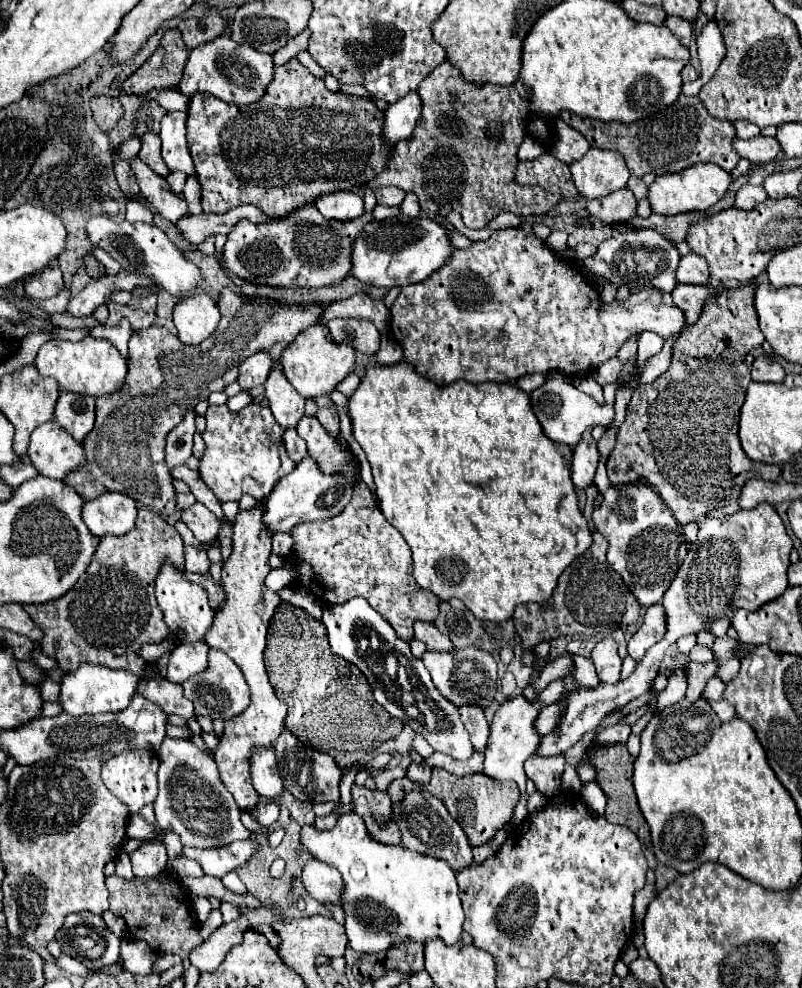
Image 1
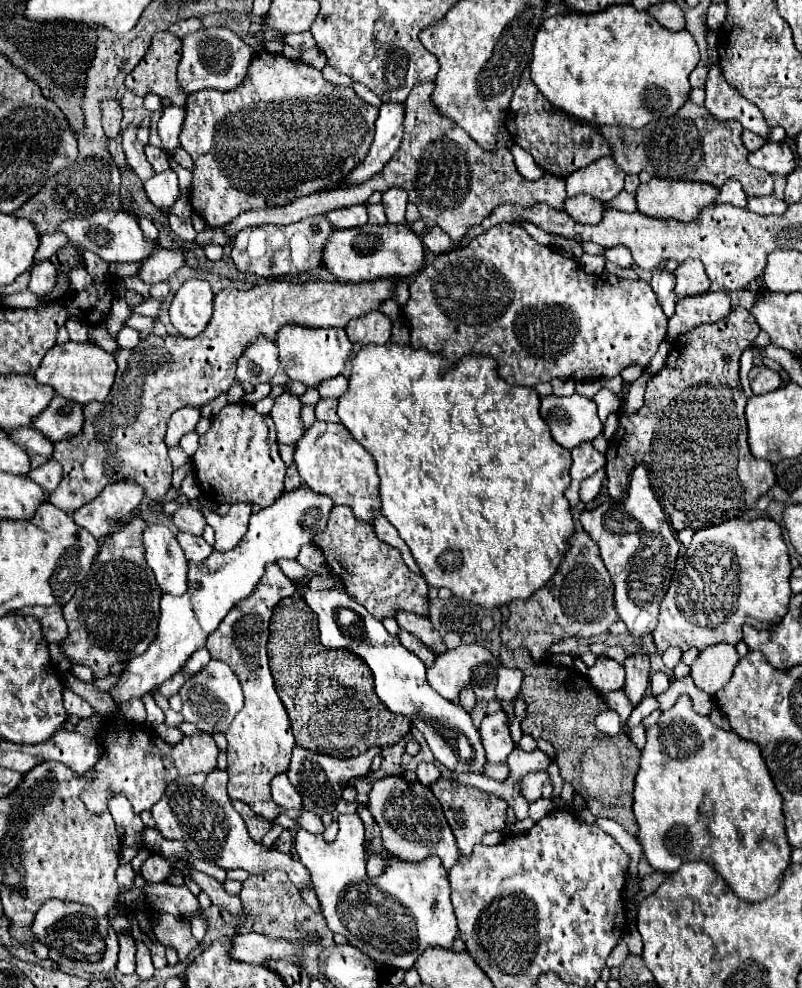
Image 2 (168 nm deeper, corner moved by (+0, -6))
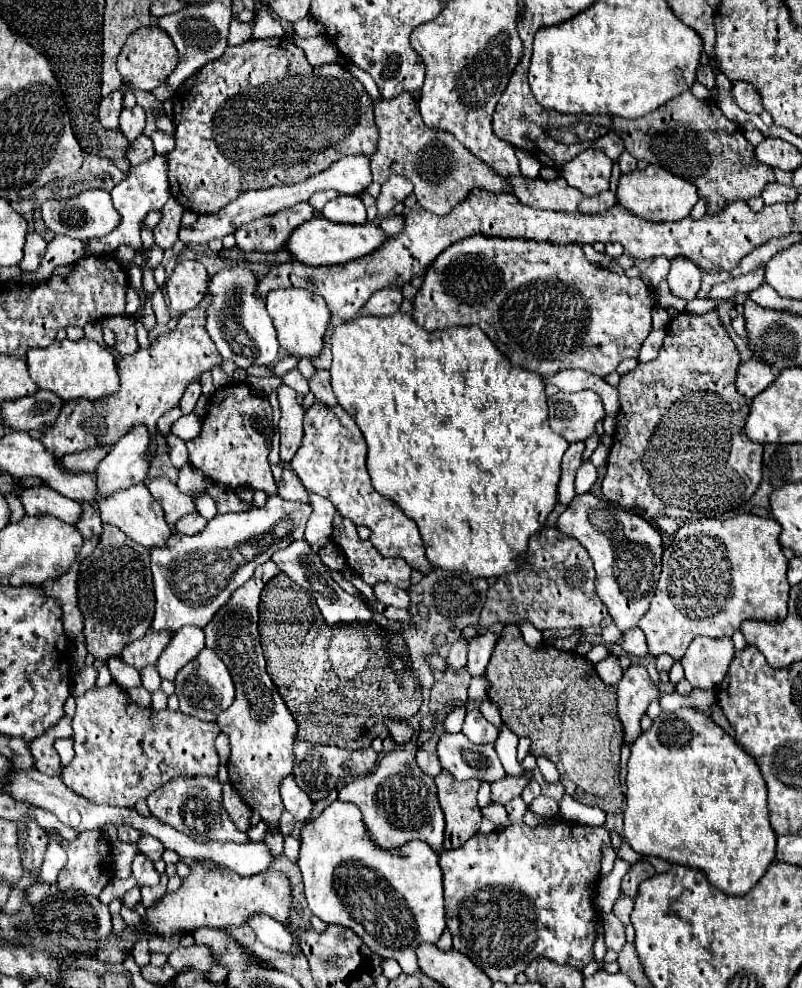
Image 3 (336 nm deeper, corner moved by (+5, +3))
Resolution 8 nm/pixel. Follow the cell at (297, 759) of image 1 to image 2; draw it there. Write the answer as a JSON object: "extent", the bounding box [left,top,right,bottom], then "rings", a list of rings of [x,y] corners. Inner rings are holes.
{"extent":[287,747,381,815],"rings":[[[295,747],[293,749],[293,757],[291,757],[291,767],[287,771],[287,777],[293,783],[293,787],[297,787],[297,791],[301,793],[301,797],[303,797],[303,809],[315,811],[317,815],[333,813],[335,805],[341,799],[343,789],[349,785],[349,781],[353,777],[365,777],[371,771],[373,757],[379,755],[379,753],[381,753],[379,747],[369,747],[359,757],[337,759],[337,757],[331,757],[331,755],[321,755],[321,753],[313,753],[313,751]]]}

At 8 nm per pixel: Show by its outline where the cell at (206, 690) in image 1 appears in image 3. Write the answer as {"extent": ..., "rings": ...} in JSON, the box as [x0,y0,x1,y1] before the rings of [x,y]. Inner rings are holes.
{"extent":[174,648,236,722],"rings":[[[204,648],[190,664],[186,664],[176,674],[174,684],[176,684],[176,696],[180,700],[180,710],[188,716],[196,716],[196,718],[202,718],[206,722],[216,722],[218,714],[228,710],[228,706],[232,706],[234,696],[236,696],[234,682],[228,674],[228,668],[216,656],[216,652],[210,648]]]}

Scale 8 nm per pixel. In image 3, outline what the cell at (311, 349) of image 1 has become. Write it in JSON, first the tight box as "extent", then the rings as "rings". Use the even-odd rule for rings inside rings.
{"extent":[266,290,330,358],"rings":[[[272,290],[266,296],[266,310],[274,322],[274,328],[278,332],[280,348],[284,348],[294,358],[318,358],[324,348],[324,336],[330,324],[330,310],[318,294],[312,294],[310,290]]]}

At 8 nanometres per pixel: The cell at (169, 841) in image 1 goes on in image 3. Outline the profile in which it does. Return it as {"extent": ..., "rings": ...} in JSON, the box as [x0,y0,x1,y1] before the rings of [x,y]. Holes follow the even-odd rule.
{"extent":[248,914,292,952],"rings":[[[256,914],[248,920],[248,926],[258,934],[258,940],[274,950],[280,952],[292,952],[292,936],[286,932],[284,924],[276,922],[274,918],[268,918],[266,914]]]}

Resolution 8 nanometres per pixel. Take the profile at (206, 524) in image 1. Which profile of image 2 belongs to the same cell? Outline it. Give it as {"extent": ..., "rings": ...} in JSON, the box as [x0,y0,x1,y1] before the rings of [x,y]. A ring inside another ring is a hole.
{"extent":[173,505,205,535],"rings":[[[181,505],[175,513],[173,513],[173,523],[179,531],[185,533],[193,533],[193,535],[201,535],[205,529],[205,517],[199,513],[199,509],[191,507],[191,505]]]}

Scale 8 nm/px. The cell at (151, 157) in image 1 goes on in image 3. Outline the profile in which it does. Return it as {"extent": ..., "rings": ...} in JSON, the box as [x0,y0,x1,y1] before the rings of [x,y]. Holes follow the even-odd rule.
{"extent":[126,136,154,166],"rings":[[[148,136],[138,138],[136,142],[130,144],[126,156],[128,156],[128,160],[130,160],[132,166],[138,166],[138,164],[142,164],[142,162],[154,158],[154,146],[152,146],[152,140],[150,140]]]}

